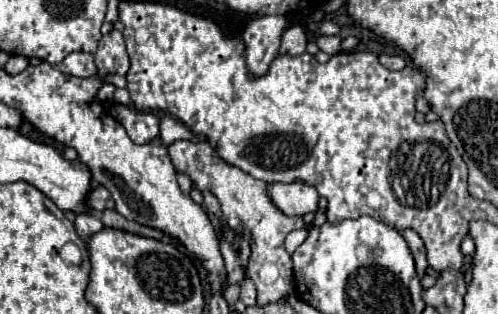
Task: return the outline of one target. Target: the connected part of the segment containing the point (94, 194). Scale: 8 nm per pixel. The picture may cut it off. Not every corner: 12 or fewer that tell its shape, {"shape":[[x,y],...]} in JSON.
{"shape":[[103,186],[91,190],[89,202],[95,216],[115,210],[115,200]]}

